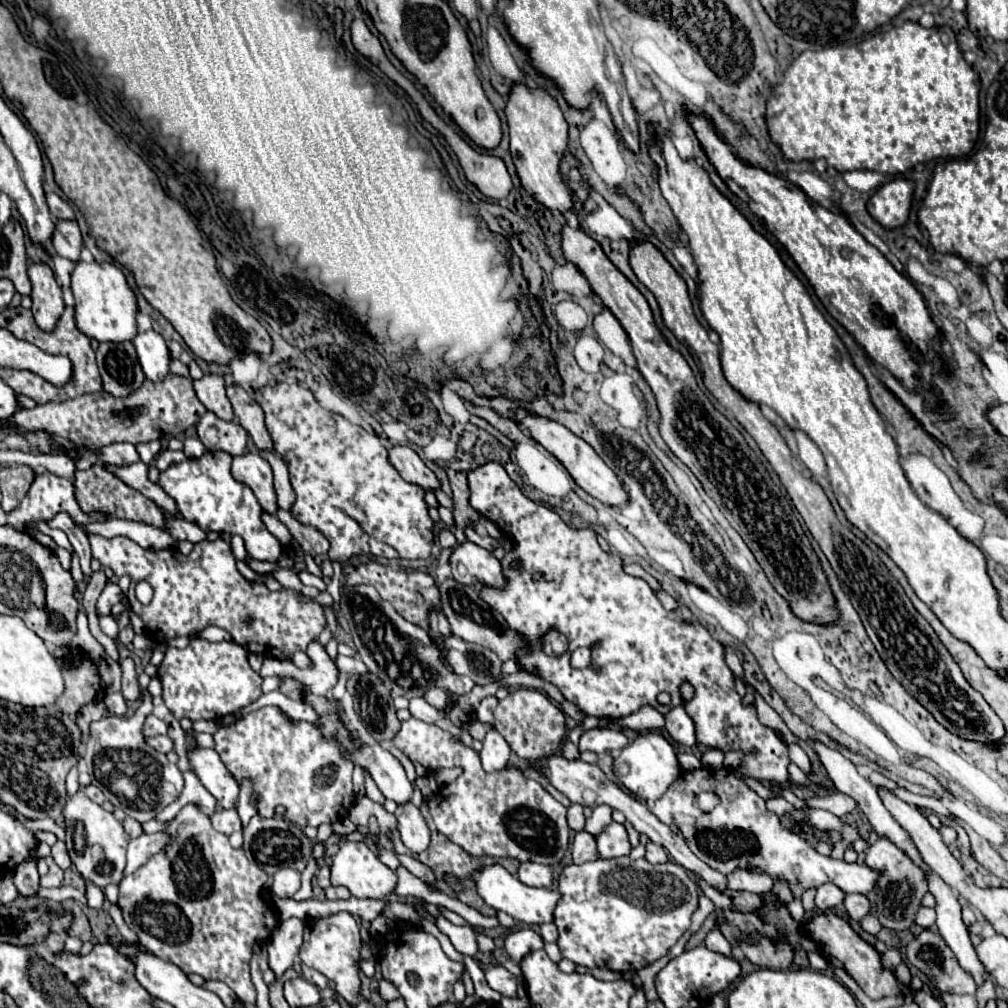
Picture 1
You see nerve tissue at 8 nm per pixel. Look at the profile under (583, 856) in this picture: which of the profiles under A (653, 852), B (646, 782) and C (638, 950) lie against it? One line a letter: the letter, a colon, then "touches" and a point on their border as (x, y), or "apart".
A: apart
B: apart
C: touches (586, 861)

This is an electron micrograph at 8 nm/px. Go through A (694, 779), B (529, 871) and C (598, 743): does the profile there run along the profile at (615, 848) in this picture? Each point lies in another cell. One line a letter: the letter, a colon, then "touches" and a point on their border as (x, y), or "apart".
A: apart
B: apart
C: apart

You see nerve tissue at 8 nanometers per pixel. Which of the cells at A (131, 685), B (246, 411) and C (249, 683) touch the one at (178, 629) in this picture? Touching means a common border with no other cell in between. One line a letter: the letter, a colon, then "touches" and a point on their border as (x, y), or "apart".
A: apart
B: apart
C: touches (242, 647)

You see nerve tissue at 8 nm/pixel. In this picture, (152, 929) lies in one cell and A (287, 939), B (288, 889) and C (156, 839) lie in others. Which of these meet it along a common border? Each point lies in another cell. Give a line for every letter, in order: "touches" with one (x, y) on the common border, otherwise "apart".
A: touches (272, 931)
B: touches (270, 886)
C: touches (151, 856)

